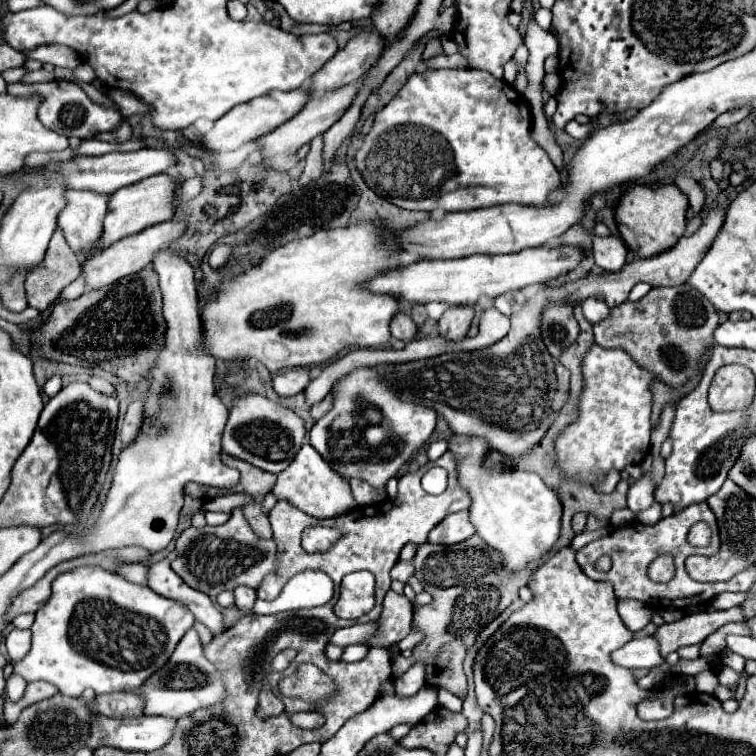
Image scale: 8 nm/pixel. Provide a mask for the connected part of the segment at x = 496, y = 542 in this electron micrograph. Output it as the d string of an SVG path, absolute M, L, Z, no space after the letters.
M453 434L447 438L449 452L457 460L457 480L471 496L469 520L477 534L503 556L503 570L507 574L521 572L527 564L539 560L551 550L561 534L561 502L551 488L535 472L521 470L487 470L483 458L491 452L485 438L471 438Z

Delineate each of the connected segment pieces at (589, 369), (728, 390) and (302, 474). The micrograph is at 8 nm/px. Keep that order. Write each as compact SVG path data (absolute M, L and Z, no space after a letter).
M593 344L581 364L583 390L577 400L577 418L557 436L557 466L571 480L595 486L609 470L623 470L629 464L641 464L649 454L651 438L651 384L659 380L653 372L641 368L625 350Z
M723 366L717 370L709 387L709 405L712 408L741 410L753 400L755 376L745 366Z
M305 444L295 460L289 464L289 468L277 474L277 482L272 492L277 500L287 500L304 513L319 519L341 516L357 506L351 496L349 482L335 474L329 464L325 464L325 460L321 460L311 444Z

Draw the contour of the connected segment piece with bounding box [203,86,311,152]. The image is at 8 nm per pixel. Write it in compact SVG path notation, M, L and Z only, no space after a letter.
M301 86L297 90L281 92L281 90L271 90L265 96L257 100L249 100L245 104L239 104L237 108L231 108L221 120L215 122L215 126L203 136L203 146L213 152L227 152L227 150L237 150L245 142L257 140L259 136L265 136L273 132L277 126L285 124L285 120L291 120L295 114L301 112L301 108L309 102L311 92L307 86Z

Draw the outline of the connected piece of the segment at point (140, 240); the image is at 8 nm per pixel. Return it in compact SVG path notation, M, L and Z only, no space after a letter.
M169 220L169 222L161 222L161 224L155 224L155 226L149 226L145 228L143 232L139 234L133 234L133 236L127 236L115 244L111 244L109 248L101 250L97 256L89 258L83 266L83 276L87 280L87 288L89 290L97 290L105 284L113 284L115 280L119 278L125 278L129 274L137 274L139 270L147 268L155 254L167 246L171 246L175 240L179 240L183 234L185 234L185 228L187 228L187 222L185 220Z

